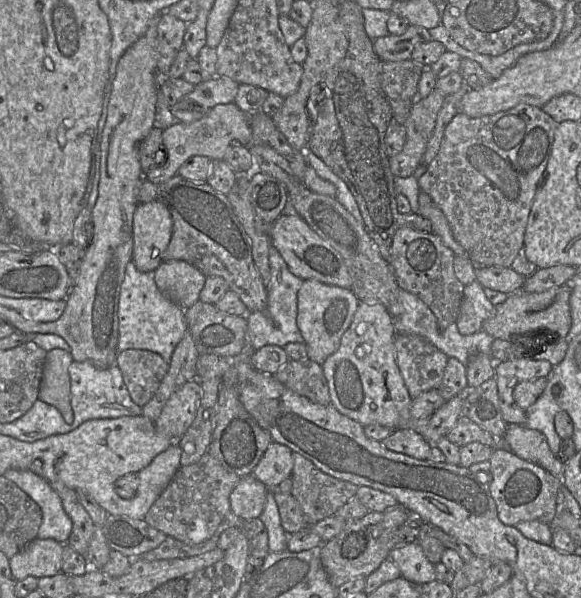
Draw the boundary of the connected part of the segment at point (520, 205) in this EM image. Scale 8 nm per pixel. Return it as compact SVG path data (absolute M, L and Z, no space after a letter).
M519 104L509 110L479 118L471 118L464 113L458 112L446 126L439 151L427 166L424 174L418 178L418 185L420 190L427 193L442 210L449 222L455 240L464 248L467 257L475 266L510 267L519 252L523 251L524 234L529 212L537 184L550 157L556 127L557 123L548 114L538 107L527 104Z

